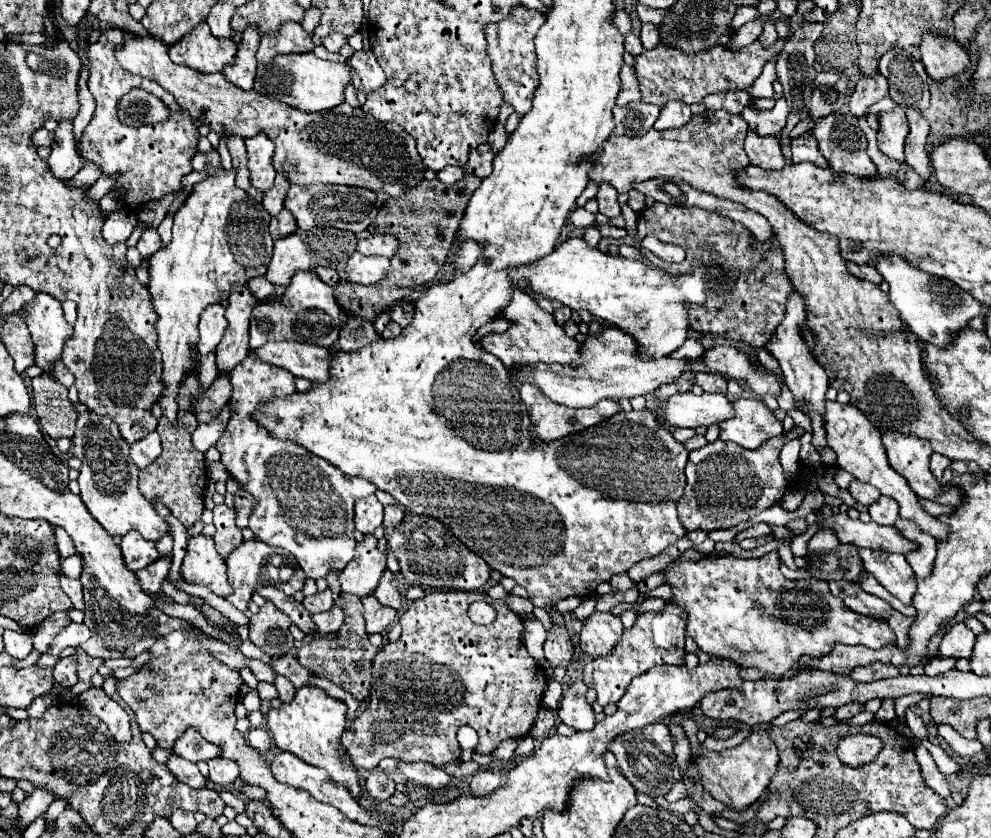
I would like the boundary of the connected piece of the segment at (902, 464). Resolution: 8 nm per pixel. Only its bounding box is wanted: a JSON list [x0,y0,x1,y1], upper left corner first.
[883,432,965,506]

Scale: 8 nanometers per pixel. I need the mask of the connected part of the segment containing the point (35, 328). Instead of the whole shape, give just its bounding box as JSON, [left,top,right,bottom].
[21,292,73,370]

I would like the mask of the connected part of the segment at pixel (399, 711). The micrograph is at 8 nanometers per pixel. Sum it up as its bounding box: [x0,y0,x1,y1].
[341,590,547,770]

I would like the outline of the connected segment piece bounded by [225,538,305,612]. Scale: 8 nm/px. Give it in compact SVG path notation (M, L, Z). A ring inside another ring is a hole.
M257 538L253 540L243 540L229 556L227 556L227 576L229 576L229 584L233 588L233 594L229 594L225 600L229 604L233 604L237 610L241 612L247 612L249 608L249 602L251 602L251 596L253 592L257 592L259 588L263 586L275 586L277 590L285 592L287 596L293 596L297 590L303 588L305 584L305 574L301 572L301 566L297 564L297 560L293 560L285 550L281 548L273 548ZM287 560L287 564L283 564ZM281 566L291 566L291 578L287 582L281 582L279 578L279 572L281 572Z

